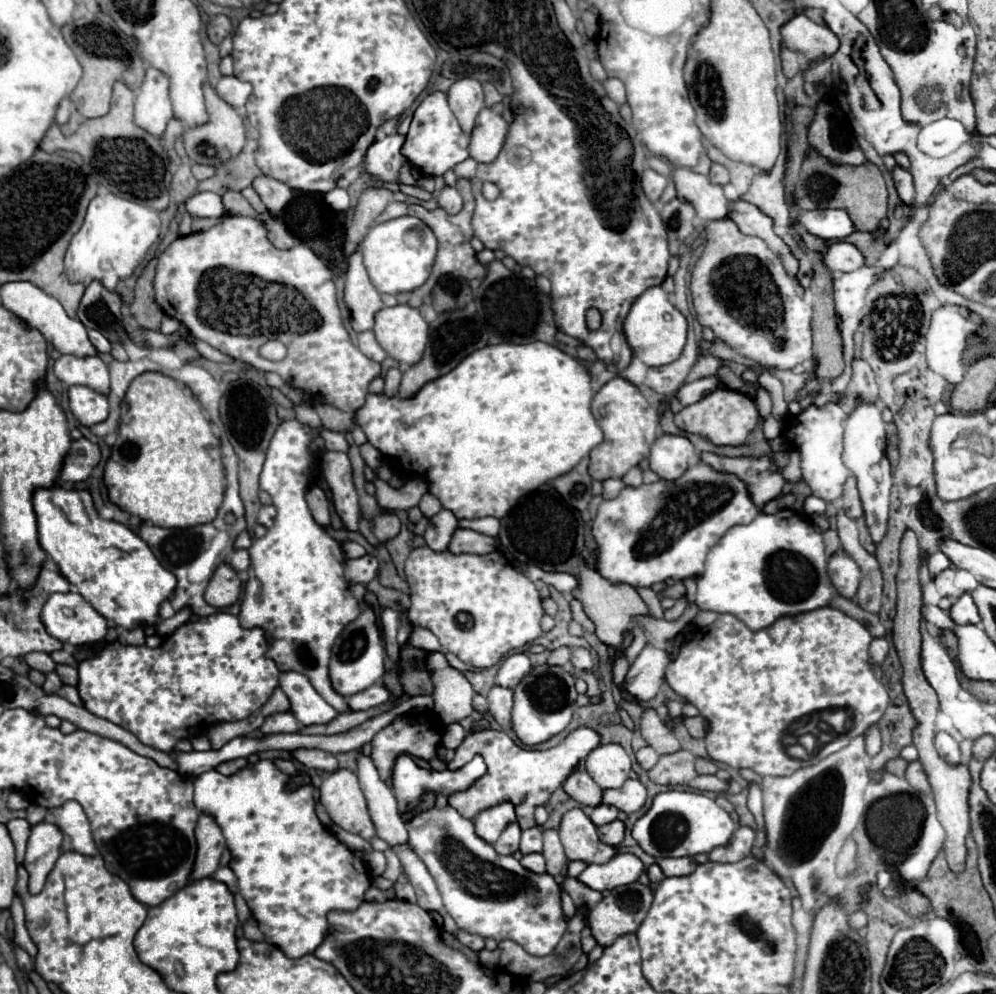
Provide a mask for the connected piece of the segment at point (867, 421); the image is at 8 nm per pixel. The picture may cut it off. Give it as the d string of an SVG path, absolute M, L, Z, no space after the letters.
M860 401L858 407L850 413L846 421L846 431L844 431L842 459L844 459L844 465L858 479L858 491L864 505L866 525L870 529L872 541L878 543L886 535L886 527L888 527L888 499L890 499L890 487L892 487L892 473L886 459L886 423L882 421L880 409L876 405Z

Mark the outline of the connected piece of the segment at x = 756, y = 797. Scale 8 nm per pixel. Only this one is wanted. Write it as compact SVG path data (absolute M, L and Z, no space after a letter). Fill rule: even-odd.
M756 783L750 785L748 809L750 809L752 815L756 817L756 825L758 825L758 839L764 839L764 837L766 837L766 831L764 831L764 819L762 819L762 791L760 791L760 785L756 785Z

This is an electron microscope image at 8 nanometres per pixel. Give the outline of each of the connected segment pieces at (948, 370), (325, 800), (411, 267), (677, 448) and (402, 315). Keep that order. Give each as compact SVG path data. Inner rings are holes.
M940 307L932 313L930 329L926 333L928 367L944 379L958 383L962 355L968 339L968 319L956 309Z
M338 769L326 775L320 785L320 803L330 819L344 831L356 833L362 839L372 839L376 835L354 771Z
M404 215L390 219L386 223L372 225L362 241L364 267L368 271L372 285L380 293L392 293L392 295L422 287L430 277L436 251L438 251L436 235L424 221L412 215Z
M660 435L650 447L650 469L666 481L678 479L694 459L694 445L684 435Z
M410 305L384 307L376 313L374 335L392 359L402 365L414 365L422 359L428 341L428 323Z

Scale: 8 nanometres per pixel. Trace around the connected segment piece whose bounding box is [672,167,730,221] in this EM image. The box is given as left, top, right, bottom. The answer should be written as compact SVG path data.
M680 167L680 169L674 169L672 179L676 183L678 199L690 201L690 205L694 205L696 215L702 221L714 221L714 219L728 217L730 201L726 199L722 187L710 183L710 179L706 175Z

